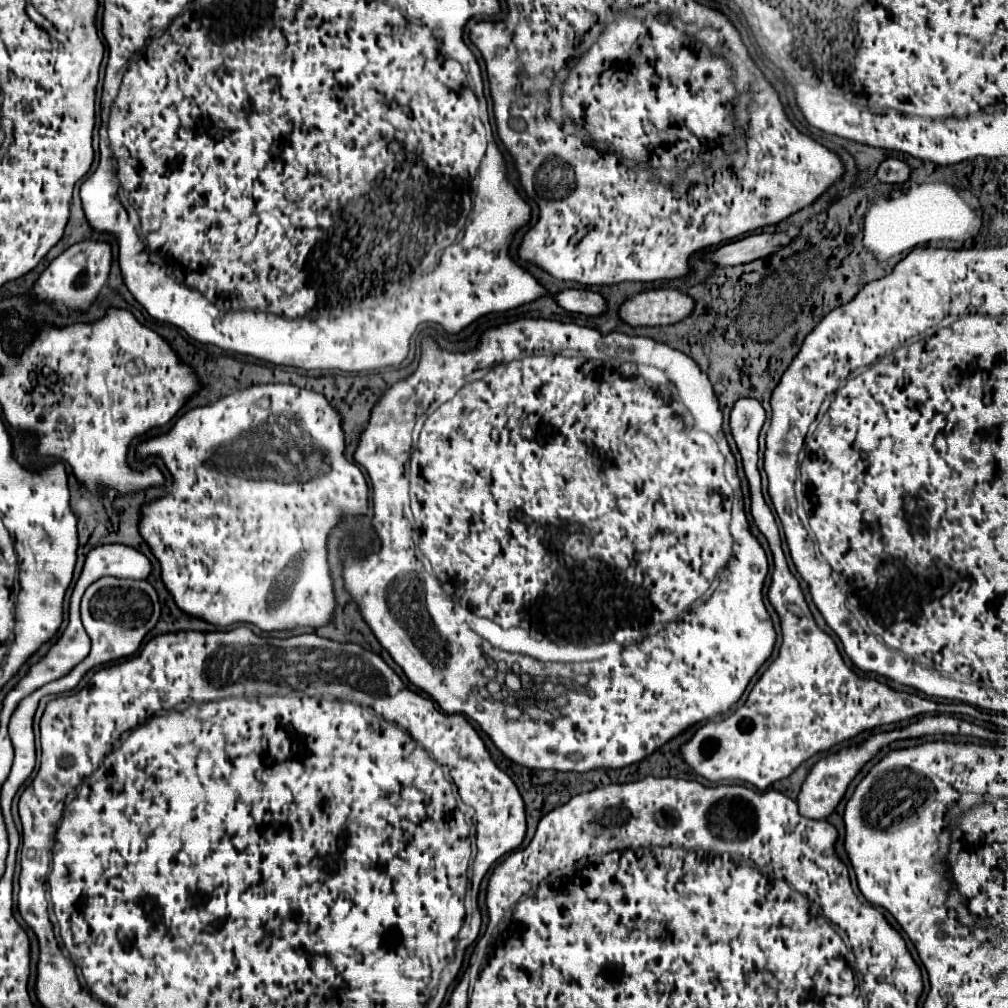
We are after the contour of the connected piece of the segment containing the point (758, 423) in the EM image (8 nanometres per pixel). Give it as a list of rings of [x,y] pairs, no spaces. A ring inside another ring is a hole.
[[[738,399],[730,411],[730,431],[742,455],[744,473],[750,489],[750,513],[756,529],[766,537],[774,557],[774,573],[768,589],[768,599],[774,605],[780,627],[782,645],[778,657],[754,683],[742,707],[732,711],[722,721],[708,721],[690,741],[680,747],[682,759],[704,779],[744,781],[764,791],[772,783],[790,777],[806,759],[820,751],[828,751],[838,743],[856,735],[930,713],[968,715],[980,721],[990,721],[990,713],[966,703],[936,703],[912,693],[898,693],[874,679],[862,679],[846,667],[836,643],[814,621],[798,579],[790,573],[780,547],[780,533],[772,511],[760,491],[758,473],[758,435],[766,421],[764,407],[756,399]]]

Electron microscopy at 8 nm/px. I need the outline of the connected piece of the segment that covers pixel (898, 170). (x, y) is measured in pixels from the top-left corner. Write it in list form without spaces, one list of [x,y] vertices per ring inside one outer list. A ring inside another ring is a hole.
[[[886,159],[876,171],[882,183],[904,183],[910,177],[910,167],[900,159]]]

